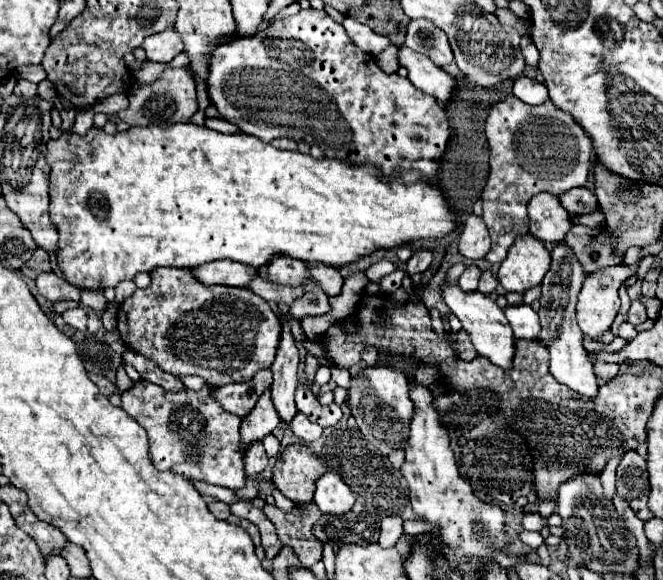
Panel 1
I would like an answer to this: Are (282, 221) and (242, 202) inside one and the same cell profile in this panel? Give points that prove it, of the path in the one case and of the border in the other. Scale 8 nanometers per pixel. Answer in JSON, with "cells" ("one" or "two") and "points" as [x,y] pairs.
{"cells":"one","points":[[262,211]]}

